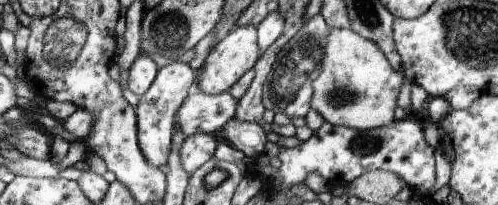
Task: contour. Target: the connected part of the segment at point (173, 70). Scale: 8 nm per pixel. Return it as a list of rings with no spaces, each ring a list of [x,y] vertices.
[[[174,61],[158,71],[150,88],[139,97],[140,103],[136,109],[139,111],[140,146],[143,147],[143,157],[156,168],[167,164],[171,154],[171,141],[174,139],[179,110],[191,94],[190,90],[194,87],[197,77],[198,71],[191,69],[188,64]]]

